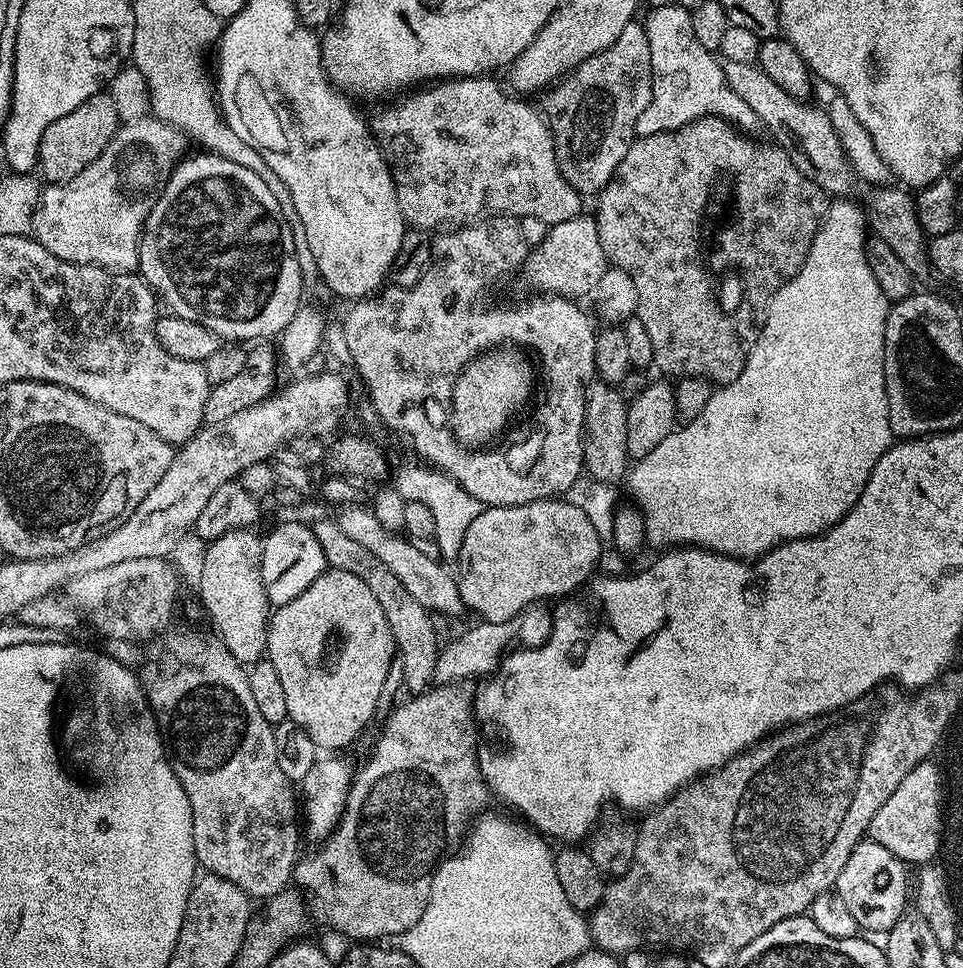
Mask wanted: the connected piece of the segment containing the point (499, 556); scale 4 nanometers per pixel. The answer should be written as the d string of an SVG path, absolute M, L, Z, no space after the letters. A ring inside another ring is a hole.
M567 499L539 500L509 508L485 507L478 518L470 522L470 528L462 538L462 550L458 557L460 572L455 573L461 602L469 613L477 612L481 621L497 624L512 620L533 604L555 601L575 592L597 571L600 548L602 542L590 518L586 518L578 506L570 506Z

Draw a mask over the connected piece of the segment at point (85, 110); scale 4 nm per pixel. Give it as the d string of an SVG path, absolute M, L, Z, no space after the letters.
M107 91L94 94L82 102L70 114L58 118L58 122L50 122L42 134L40 143L40 159L38 161L38 172L45 176L48 184L61 184L86 170L102 150L114 138L116 129L122 121L118 118L118 110L114 110L114 102L109 98Z

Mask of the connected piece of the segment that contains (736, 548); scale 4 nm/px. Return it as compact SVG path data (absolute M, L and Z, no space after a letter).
M852 198L833 199L829 203L824 221L820 223L818 234L814 234L814 242L805 254L798 274L794 274L792 279L772 293L767 301L768 313L762 316L756 341L749 350L742 374L738 374L738 378L734 378L729 384L719 385L696 418L666 434L666 438L662 438L662 442L658 442L658 446L654 446L650 454L646 454L646 458L631 465L626 485L632 491L631 499L635 507L644 515L644 534L649 545L708 548L712 552L721 552L724 556L751 562L758 556L765 556L779 544L785 544L787 540L819 536L827 528L835 526L851 510L854 502L858 502L874 466L878 466L878 458L882 458L882 454L886 454L886 450L894 443L884 381L884 335L890 301L868 265L864 235L868 236L869 232L870 224L861 205L859 208Z

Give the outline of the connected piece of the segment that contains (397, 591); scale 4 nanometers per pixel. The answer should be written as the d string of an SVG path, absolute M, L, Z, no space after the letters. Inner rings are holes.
M335 519L320 520L311 525L311 530L318 538L318 546L322 546L322 554L326 558L328 568L337 568L343 572L354 574L374 590L374 598L378 598L378 606L382 606L382 614L386 614L386 622L390 626L392 643L395 655L402 662L402 674L404 675L403 687L409 688L409 693L419 694L429 687L433 681L432 674L436 665L436 628L432 625L433 618L430 612L421 603L416 602L410 596L409 591L398 582L370 550L365 550L361 544L354 542L342 530L338 530Z

